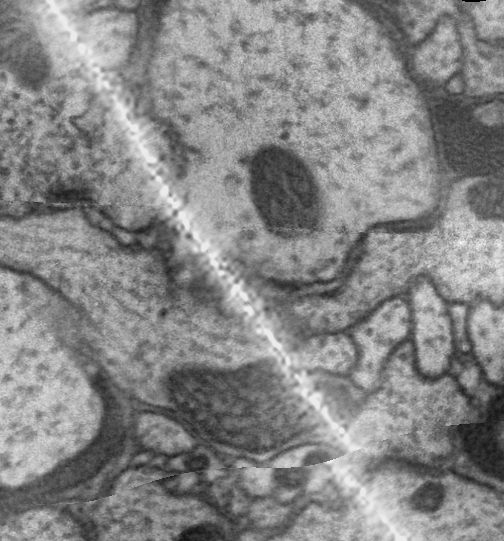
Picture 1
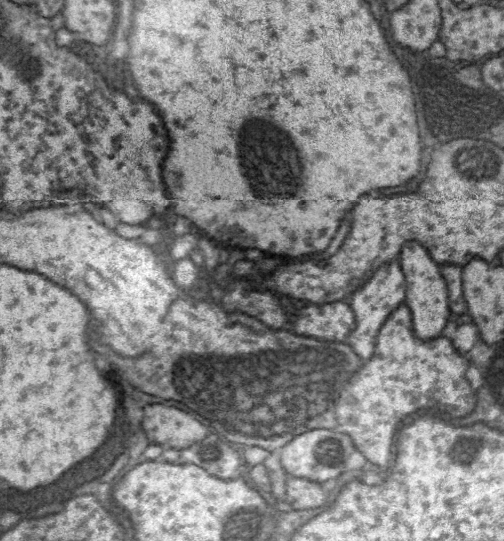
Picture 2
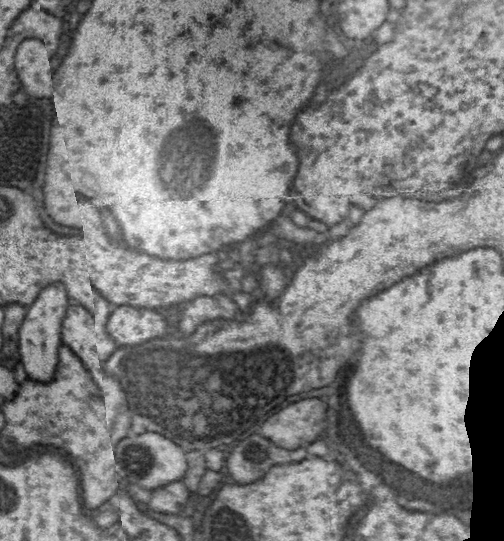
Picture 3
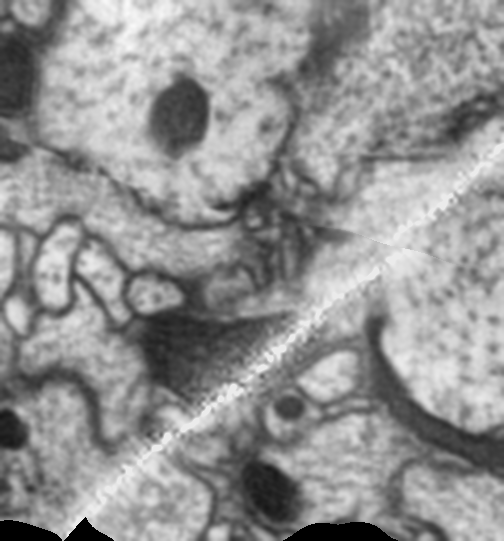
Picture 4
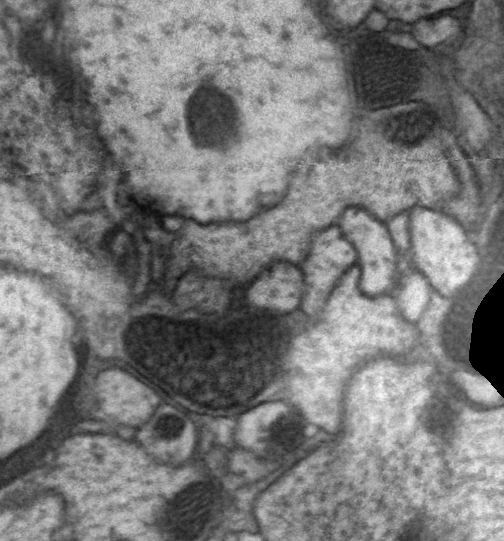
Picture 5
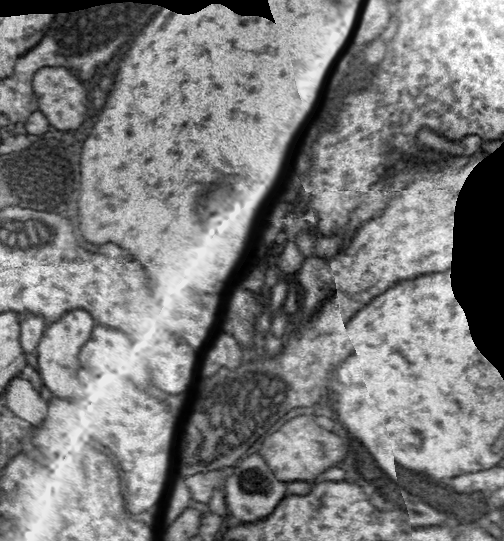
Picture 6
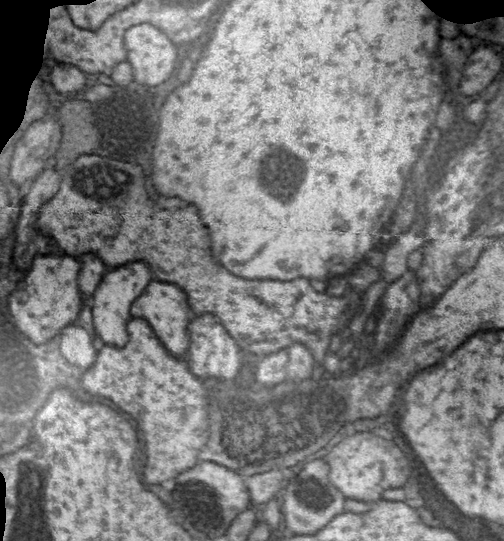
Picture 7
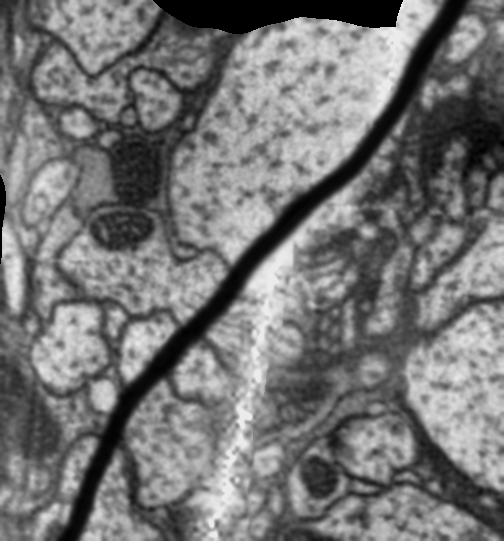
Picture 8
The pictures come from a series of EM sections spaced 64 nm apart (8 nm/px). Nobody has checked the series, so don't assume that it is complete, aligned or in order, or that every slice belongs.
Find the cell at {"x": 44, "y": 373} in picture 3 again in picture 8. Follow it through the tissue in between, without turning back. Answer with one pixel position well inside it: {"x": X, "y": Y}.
{"x": 144, "y": 339}

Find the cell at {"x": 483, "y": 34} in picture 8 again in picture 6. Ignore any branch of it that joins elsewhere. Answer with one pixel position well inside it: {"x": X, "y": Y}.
{"x": 373, "y": 13}

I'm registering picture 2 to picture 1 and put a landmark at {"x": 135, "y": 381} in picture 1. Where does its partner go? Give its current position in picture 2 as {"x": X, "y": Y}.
{"x": 145, "y": 374}

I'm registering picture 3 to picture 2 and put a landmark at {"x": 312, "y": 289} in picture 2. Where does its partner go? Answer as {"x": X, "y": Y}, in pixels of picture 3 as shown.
{"x": 146, "y": 292}

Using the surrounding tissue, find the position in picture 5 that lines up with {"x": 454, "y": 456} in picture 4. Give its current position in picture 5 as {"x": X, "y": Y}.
{"x": 10, "y": 485}

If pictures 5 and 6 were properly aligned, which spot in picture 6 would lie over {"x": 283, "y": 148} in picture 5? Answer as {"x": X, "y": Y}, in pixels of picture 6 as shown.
{"x": 144, "y": 246}

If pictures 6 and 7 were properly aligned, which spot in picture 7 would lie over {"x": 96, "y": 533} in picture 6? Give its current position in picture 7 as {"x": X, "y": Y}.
{"x": 105, "y": 501}

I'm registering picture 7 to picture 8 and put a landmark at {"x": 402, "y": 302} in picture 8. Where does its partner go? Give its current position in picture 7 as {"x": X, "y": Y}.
{"x": 408, "y": 329}

